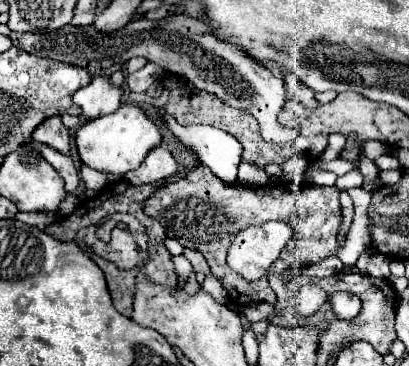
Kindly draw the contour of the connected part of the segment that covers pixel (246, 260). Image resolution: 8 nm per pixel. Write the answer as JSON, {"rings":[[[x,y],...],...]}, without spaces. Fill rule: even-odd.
{"rings":[[[265,222],[249,226],[231,236],[227,266],[245,280],[259,280],[277,260],[285,242],[291,238],[291,228],[285,222]]]}

